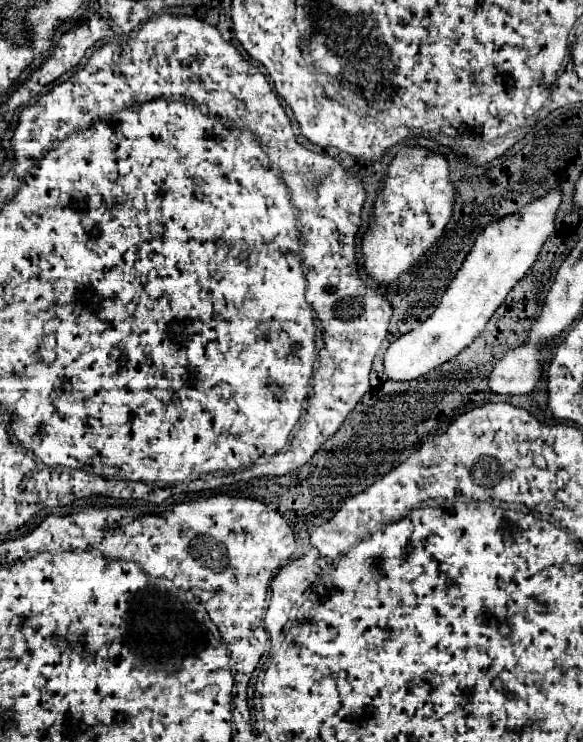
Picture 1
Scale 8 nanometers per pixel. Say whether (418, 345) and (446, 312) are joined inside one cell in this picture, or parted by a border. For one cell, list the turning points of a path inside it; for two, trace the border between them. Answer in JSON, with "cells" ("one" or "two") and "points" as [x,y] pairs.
{"cells":"one","points":[[430,328]]}

